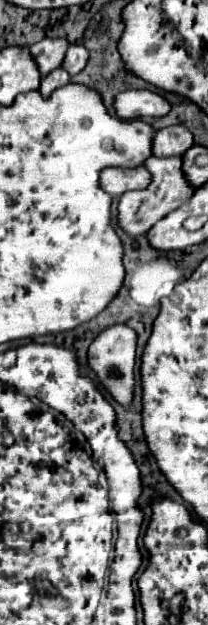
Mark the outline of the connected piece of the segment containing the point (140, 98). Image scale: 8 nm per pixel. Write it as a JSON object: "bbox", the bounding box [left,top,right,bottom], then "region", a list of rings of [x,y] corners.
{"bbox":[114,89,168,119],"region":[[[150,89],[122,91],[114,97],[114,109],[120,119],[162,117],[168,113],[168,101]]]}

